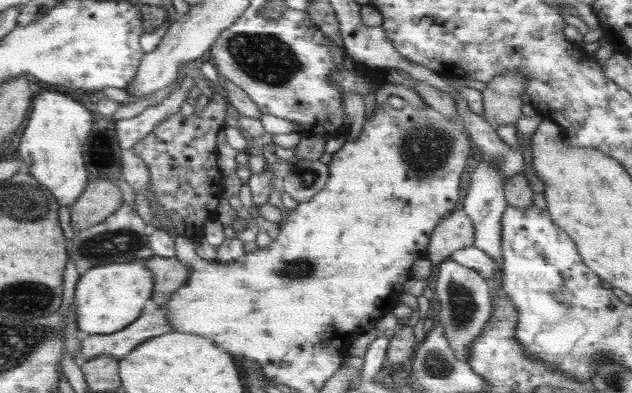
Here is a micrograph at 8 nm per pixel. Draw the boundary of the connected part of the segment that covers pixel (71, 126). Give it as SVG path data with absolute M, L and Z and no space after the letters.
M40 91L35 97L30 121L16 150L26 172L38 179L39 184L47 186L47 190L51 190L51 194L55 194L55 198L59 198L59 202L68 208L78 201L85 184L88 184L81 146L91 128L93 116L83 104L73 102L73 98L61 92Z

